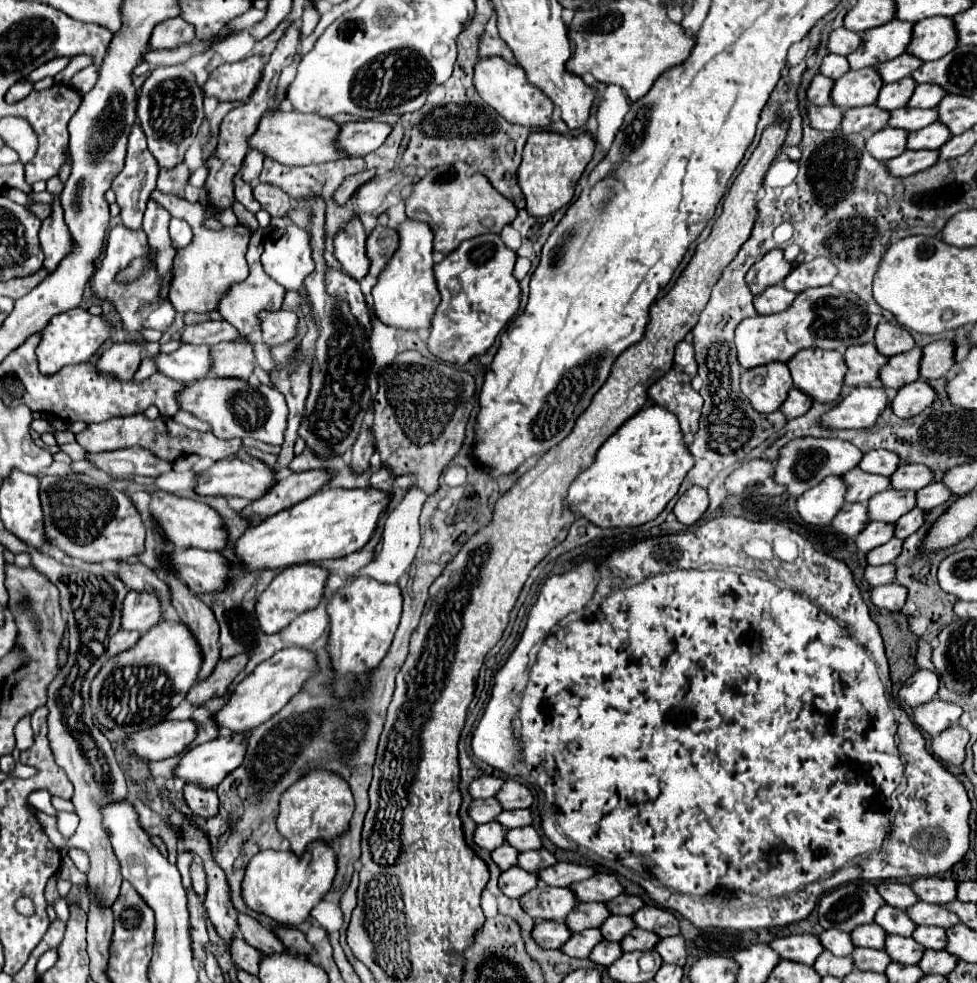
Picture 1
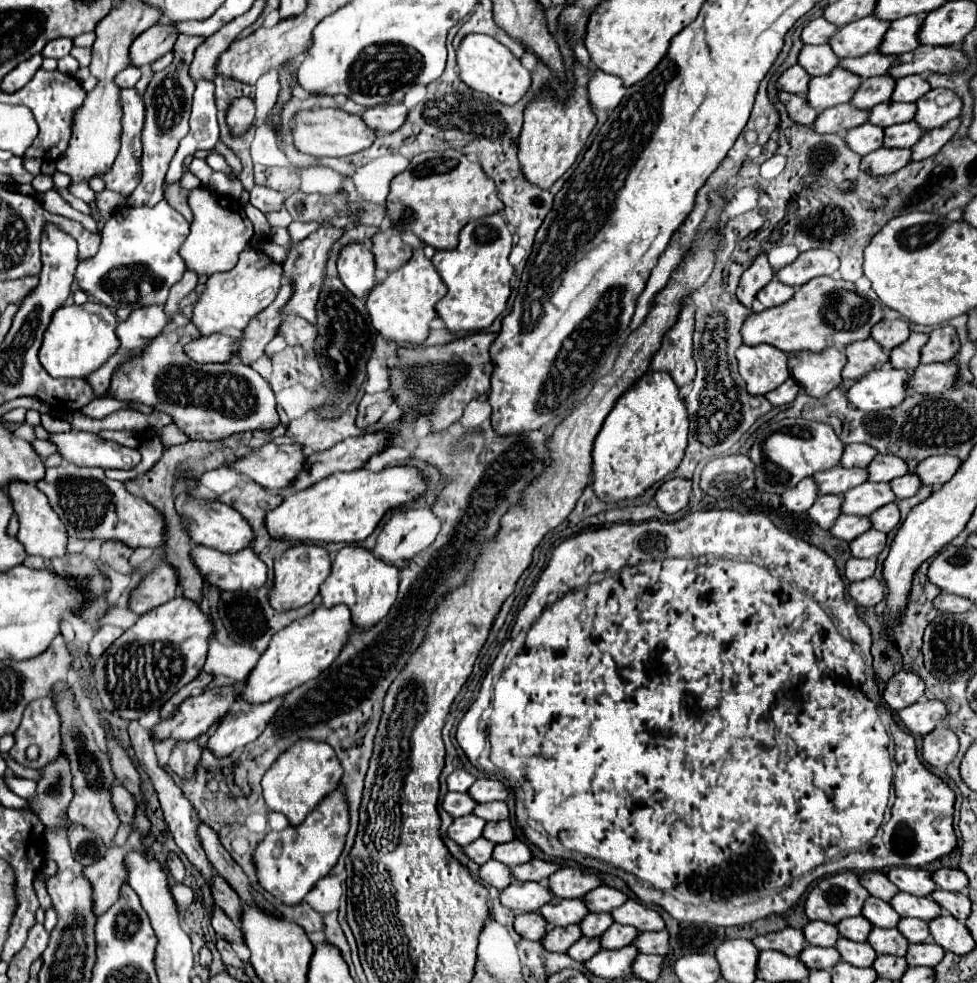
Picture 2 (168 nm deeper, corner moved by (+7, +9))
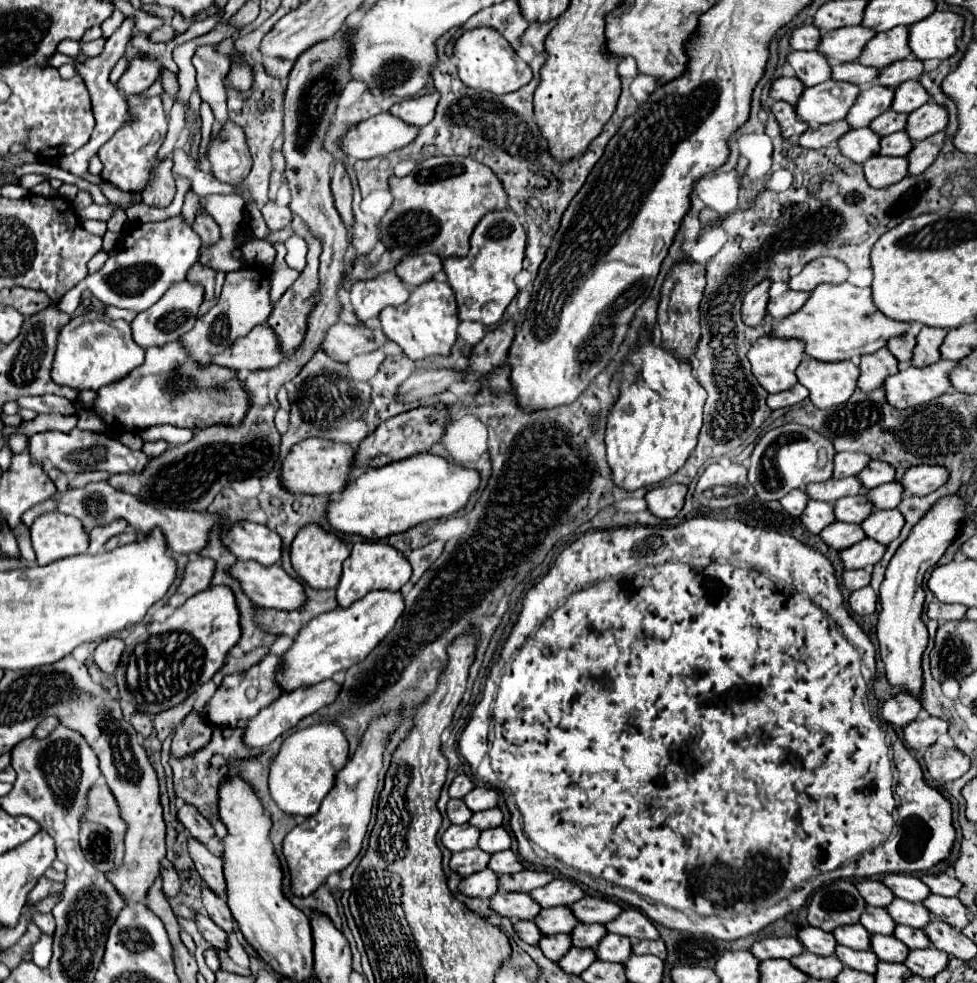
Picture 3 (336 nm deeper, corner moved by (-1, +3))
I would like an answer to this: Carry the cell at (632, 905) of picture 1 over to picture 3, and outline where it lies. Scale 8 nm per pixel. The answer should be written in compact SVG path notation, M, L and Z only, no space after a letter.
M585 896L577 904L571 904L575 916L579 922L585 924L607 924L609 920L617 918L621 914L621 906L599 896Z

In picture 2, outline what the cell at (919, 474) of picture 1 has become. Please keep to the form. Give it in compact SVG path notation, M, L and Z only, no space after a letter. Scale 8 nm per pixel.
M877 454L877 458L873 458L865 470L871 482L891 482L893 478L907 474L907 464L897 456Z

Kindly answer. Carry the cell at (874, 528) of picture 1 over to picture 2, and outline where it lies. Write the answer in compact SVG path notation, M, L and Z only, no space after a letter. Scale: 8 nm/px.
M841 514L837 518L837 522L831 526L831 534L837 536L839 540L845 540L845 542L851 542L855 540L857 536L861 536L863 532L867 532L871 528L871 522L869 518L857 518L857 516L845 516Z

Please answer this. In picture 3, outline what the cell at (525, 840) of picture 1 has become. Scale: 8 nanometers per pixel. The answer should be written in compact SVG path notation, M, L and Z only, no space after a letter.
M503 826L489 828L489 830L481 832L481 838L479 838L479 848L481 850L485 850L489 854L495 854L495 852L507 850L509 846L511 846L511 836L507 834L507 830Z

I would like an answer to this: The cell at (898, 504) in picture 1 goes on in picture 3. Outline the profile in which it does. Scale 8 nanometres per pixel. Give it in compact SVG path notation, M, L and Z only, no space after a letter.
M865 494L841 498L835 502L835 518L839 522L861 524L873 512L873 504Z

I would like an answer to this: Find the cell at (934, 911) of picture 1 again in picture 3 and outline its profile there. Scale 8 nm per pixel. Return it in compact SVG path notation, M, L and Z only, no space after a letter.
M895 898L887 906L887 912L891 914L891 918L897 924L905 924L911 928L925 928L925 924L929 924L929 920L931 920L931 914L923 904L913 904L913 902L907 902L901 898Z

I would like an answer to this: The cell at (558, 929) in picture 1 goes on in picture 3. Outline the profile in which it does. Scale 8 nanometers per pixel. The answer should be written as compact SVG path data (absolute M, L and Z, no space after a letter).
M517 920L517 922L513 924L513 928L515 928L515 932L519 934L519 938L521 938L523 942L531 944L531 946L535 946L535 944L541 940L541 932L539 932L537 924L531 922L531 920Z

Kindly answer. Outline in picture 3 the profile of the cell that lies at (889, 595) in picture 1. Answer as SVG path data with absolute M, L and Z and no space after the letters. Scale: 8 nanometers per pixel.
M865 586L861 590L855 590L851 592L851 598L849 598L849 606L855 614L873 614L875 608L877 608L877 594L871 586Z

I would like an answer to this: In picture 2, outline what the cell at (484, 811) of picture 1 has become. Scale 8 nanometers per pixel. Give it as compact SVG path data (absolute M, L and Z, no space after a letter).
M447 792L443 798L443 810L453 818L471 814L475 804L477 802L469 794L461 794L461 792Z

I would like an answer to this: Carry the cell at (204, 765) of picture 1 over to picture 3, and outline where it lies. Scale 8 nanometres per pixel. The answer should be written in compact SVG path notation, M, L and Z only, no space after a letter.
M325 680L317 686L309 686L309 688L297 688L297 692L283 692L275 702L271 702L269 706L265 706L257 716L253 716L247 726L245 726L245 734L243 734L243 744L249 748L261 748L261 746L269 746L277 736L281 736L285 730L297 726L297 722L313 712L317 712L319 708L323 708L325 704L333 702L333 696L337 696L337 688L339 684L335 684L333 680Z

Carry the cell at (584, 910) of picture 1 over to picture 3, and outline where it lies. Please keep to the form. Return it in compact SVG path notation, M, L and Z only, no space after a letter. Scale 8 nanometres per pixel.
M569 906L561 908L547 908L541 910L541 914L535 918L535 924L543 934L571 934L577 926L577 918Z

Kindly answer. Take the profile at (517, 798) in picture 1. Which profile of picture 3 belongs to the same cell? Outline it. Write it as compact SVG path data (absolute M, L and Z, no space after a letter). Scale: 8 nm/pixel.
M477 786L473 792L469 792L469 796L463 798L465 804L469 806L469 810L479 812L479 810L489 810L493 806L497 806L499 794L493 788L487 786Z

